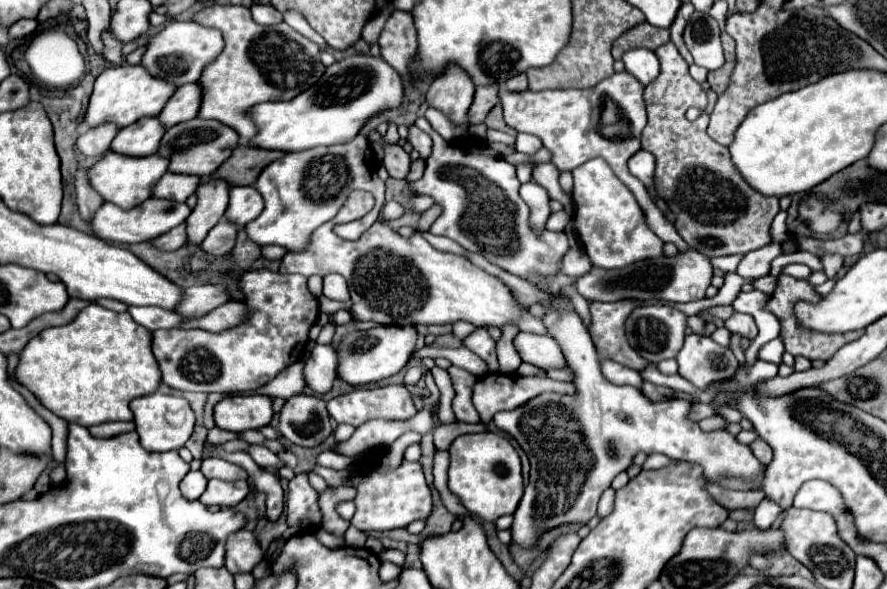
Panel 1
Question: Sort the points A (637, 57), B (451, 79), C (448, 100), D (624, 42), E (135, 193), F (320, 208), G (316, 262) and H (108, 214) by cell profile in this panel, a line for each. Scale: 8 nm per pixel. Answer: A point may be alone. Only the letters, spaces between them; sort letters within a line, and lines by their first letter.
A
B C
D
E
F
G
H

